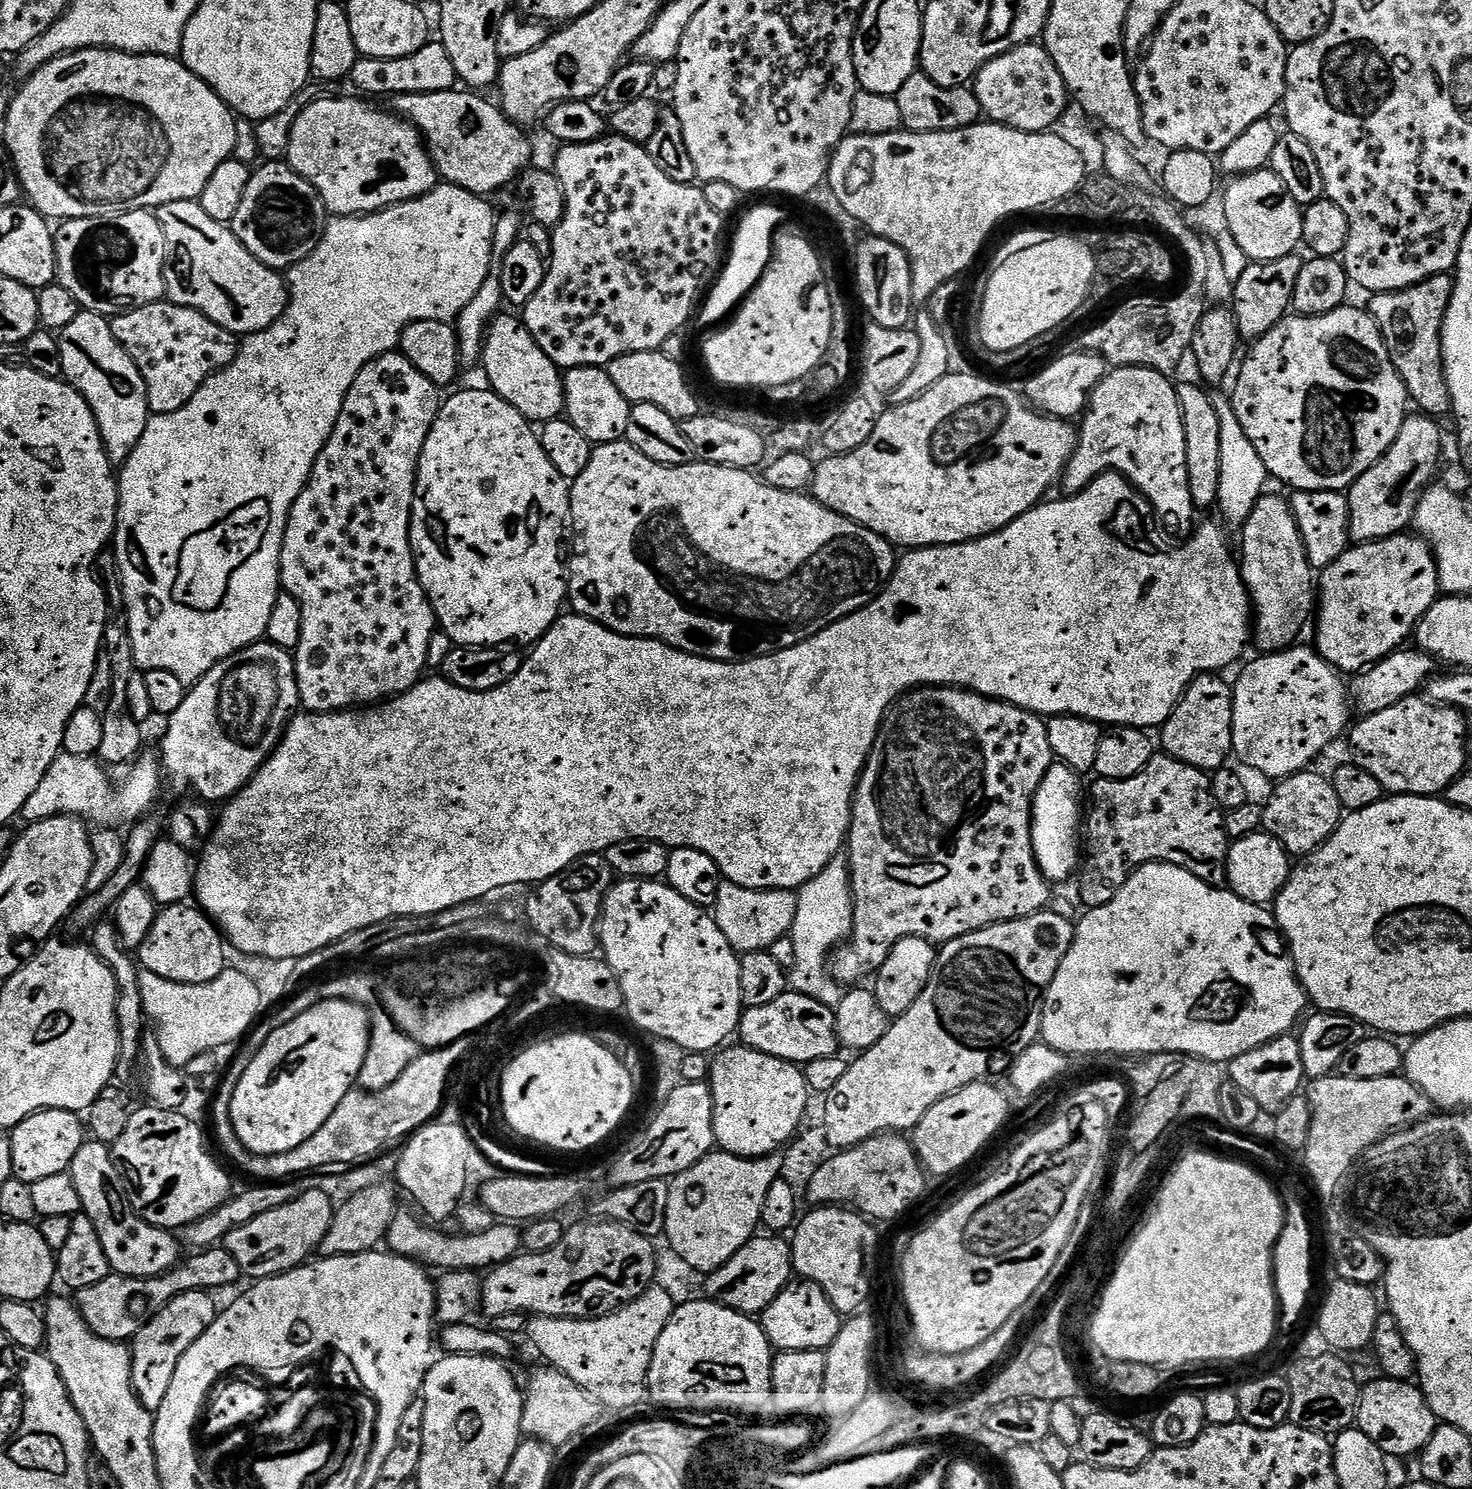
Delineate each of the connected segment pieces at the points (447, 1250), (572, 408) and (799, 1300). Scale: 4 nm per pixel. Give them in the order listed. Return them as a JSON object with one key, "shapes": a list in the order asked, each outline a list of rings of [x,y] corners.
{"shapes":[[[[397,1211],[392,1225],[388,1227],[386,1244],[396,1255],[410,1258],[429,1269],[483,1273],[521,1255],[522,1232],[519,1227],[511,1223],[496,1222],[493,1223],[493,1228],[488,1228],[485,1232],[472,1232],[469,1236],[447,1236],[446,1233],[436,1229],[439,1227],[429,1226],[415,1211],[412,1212]]],[[[570,368],[563,373],[564,377],[564,412],[566,419],[586,438],[593,446],[609,444],[615,440],[623,440],[629,435],[632,423],[630,422],[630,410],[632,405],[614,386],[604,368]]],[[[809,1280],[790,1282],[766,1306],[766,1310],[758,1317],[764,1327],[766,1338],[772,1344],[777,1353],[797,1352],[798,1350],[810,1350],[811,1352],[824,1352],[838,1338],[842,1317],[836,1305],[826,1298],[822,1286],[818,1286]]]]}

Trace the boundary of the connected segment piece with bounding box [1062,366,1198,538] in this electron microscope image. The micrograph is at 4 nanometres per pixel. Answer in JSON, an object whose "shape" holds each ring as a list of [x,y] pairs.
{"shape":[[[1113,367],[1105,371],[1104,377],[1088,397],[1088,406],[1080,422],[1075,447],[1063,468],[1063,491],[1068,494],[1081,492],[1095,476],[1104,472],[1118,472],[1147,498],[1159,523],[1161,520],[1174,535],[1180,536],[1176,538],[1187,537],[1193,531],[1192,519],[1198,515],[1198,509],[1192,503],[1190,494],[1190,478],[1186,470],[1186,430],[1182,426],[1182,410],[1178,406],[1176,384],[1165,373],[1153,368]]]}

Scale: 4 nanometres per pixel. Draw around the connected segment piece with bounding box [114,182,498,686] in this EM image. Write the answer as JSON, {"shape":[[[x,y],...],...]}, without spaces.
{"shape":[[[440,182],[426,194],[398,202],[389,208],[366,212],[362,216],[329,219],[324,226],[324,236],[315,250],[305,260],[287,269],[288,305],[284,313],[266,330],[251,332],[249,336],[243,337],[239,341],[234,362],[206,378],[198,394],[194,394],[194,398],[190,398],[182,410],[161,416],[153,415],[149,419],[142,438],[138,438],[138,446],[134,446],[130,458],[118,472],[120,501],[114,537],[116,564],[120,567],[120,584],[124,587],[124,608],[128,611],[126,627],[137,669],[170,670],[170,674],[177,676],[178,682],[191,686],[197,684],[218,662],[265,639],[270,610],[274,610],[276,597],[282,591],[280,551],[288,515],[298,494],[302,494],[308,485],[318,454],[322,454],[338,422],[338,414],[342,414],[342,406],[346,402],[346,394],[350,394],[350,386],[354,386],[354,378],[358,378],[362,366],[393,351],[399,345],[406,325],[423,320],[437,320],[446,324],[455,321],[462,310],[470,306],[470,298],[482,290],[482,282],[486,282],[494,268],[492,247],[498,212],[488,202],[485,197],[476,196],[470,190],[459,188],[457,184]]]}

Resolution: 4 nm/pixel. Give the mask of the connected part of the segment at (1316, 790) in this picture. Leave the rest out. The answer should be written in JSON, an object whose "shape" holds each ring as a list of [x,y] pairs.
{"shape":[[[1316,770],[1295,772],[1275,785],[1276,788],[1263,805],[1263,831],[1273,836],[1288,851],[1289,857],[1304,858],[1321,848],[1340,824],[1342,809],[1338,802],[1338,794],[1334,794],[1334,786],[1327,775],[1319,776]]]}

